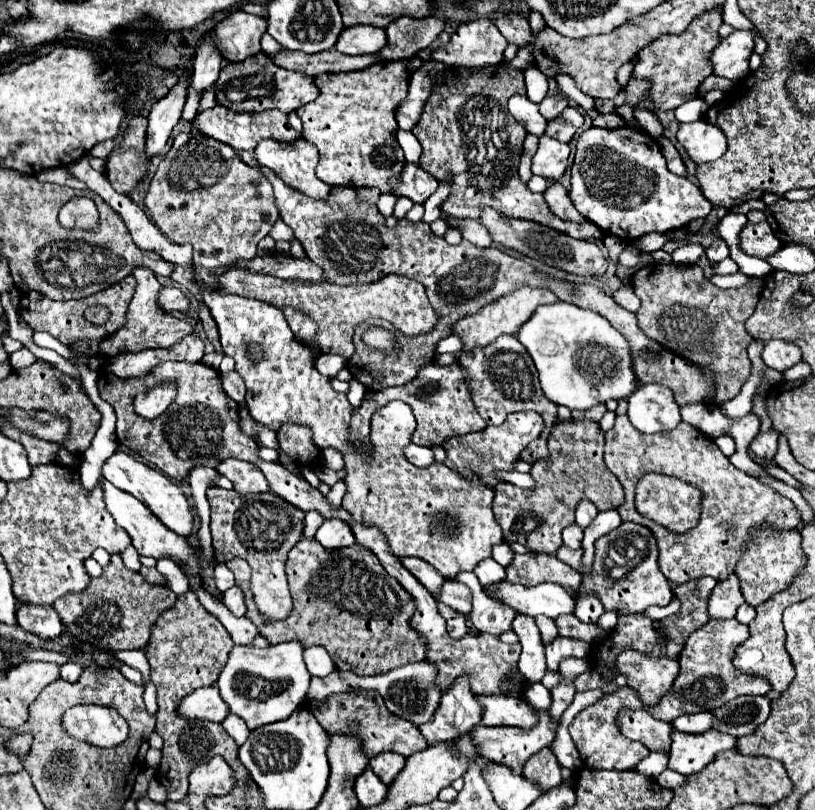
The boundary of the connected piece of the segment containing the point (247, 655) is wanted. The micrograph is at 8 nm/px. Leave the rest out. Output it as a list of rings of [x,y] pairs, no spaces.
[[[297,640],[275,644],[263,650],[255,646],[233,648],[229,662],[217,680],[217,686],[229,710],[243,718],[249,730],[285,720],[301,704],[311,680],[303,662],[303,650],[303,644]]]

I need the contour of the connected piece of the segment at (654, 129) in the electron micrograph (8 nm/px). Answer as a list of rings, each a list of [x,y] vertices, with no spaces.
[[[635,108],[635,110],[633,110],[633,116],[635,116],[635,120],[637,120],[653,138],[661,138],[661,136],[663,136],[663,126],[661,126],[661,122],[659,122],[659,118],[657,118],[655,114],[651,114],[649,110],[639,110],[639,108]]]

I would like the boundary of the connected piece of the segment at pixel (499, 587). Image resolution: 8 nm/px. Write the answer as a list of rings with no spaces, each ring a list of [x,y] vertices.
[[[503,580],[483,586],[483,592],[513,608],[515,612],[533,618],[539,614],[557,618],[559,614],[571,614],[575,610],[573,598],[561,586],[555,584],[539,584],[529,588]]]

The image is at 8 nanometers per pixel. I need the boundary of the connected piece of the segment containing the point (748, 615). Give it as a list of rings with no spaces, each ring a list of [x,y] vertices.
[[[743,602],[743,604],[737,608],[735,618],[739,622],[748,625],[753,618],[755,618],[755,608],[753,608],[753,606],[749,606],[747,602]]]

